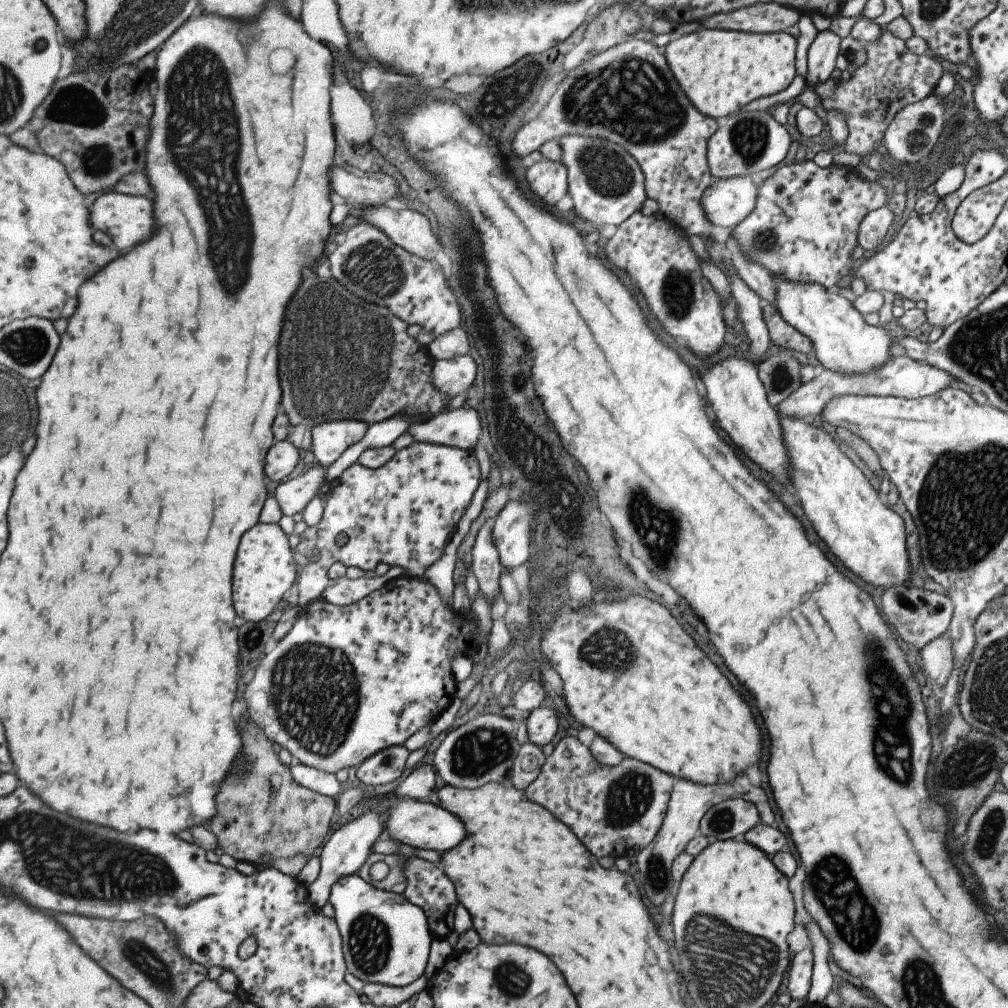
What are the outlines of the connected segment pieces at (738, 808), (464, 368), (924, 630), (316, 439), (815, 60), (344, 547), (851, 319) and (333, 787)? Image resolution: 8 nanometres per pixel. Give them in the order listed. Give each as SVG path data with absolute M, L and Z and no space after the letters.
M725 799L703 813L698 833L711 841L740 839L759 822L760 818L753 804L739 799Z
M467 354L434 360L430 372L431 386L449 399L466 393L475 380L475 367L473 359Z
M905 586L887 590L881 596L881 610L887 618L887 624L893 626L897 636L919 650L924 647L924 644L930 643L931 639L935 640L948 630L953 605L950 598L943 592L934 593L913 586Z
M331 419L314 424L310 429L311 454L326 468L349 446L365 434L369 425L362 420Z
M820 28L815 38L809 44L806 54L806 79L809 85L820 83L831 77L831 72L836 67L840 38Z
M413 441L407 447L403 447L395 451L395 454L380 467L370 469L366 466L361 466L357 461L351 463L348 467L342 469L341 474L330 481L329 487L331 492L326 496L325 505L322 510L321 518L314 524L316 530L316 536L312 547L310 548L312 554L312 560L306 565L305 568L299 569L297 571L297 596L298 596L298 606L303 608L310 601L316 599L320 596L320 592L326 586L327 576L325 575L329 566L333 563L341 563L343 566L356 566L361 568L363 572L369 572L369 570L374 570L375 566L379 562L387 564L387 566L401 566L405 568L403 575L407 577L417 577L418 579L423 579L424 570L437 560L441 554L443 554L443 548L449 542L452 534L455 532L456 524L459 522L459 518L464 513L465 508L467 508L471 496L477 486L479 486L479 467L477 461L475 460L475 453L470 449L460 449L457 447L450 447L447 445L438 445L426 442Z
M773 276L772 282L776 284L773 306L780 312L787 324L790 324L797 332L803 333L803 336L811 341L812 349L815 350L815 358L825 370L848 377L869 375L880 369L890 358L893 358L889 356L889 346L893 343L887 330L879 325L866 324L859 312L852 307L852 304L845 298L838 296L835 290L827 290L815 283L787 282Z
M292 758L288 766L292 779L299 787L335 798L341 792L341 786L333 773L324 773L314 768L302 765L296 758Z

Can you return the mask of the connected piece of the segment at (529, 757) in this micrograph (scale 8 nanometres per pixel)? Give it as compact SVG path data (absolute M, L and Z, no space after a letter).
M527 741L520 746L507 778L515 788L524 788L539 774L544 763L541 747Z

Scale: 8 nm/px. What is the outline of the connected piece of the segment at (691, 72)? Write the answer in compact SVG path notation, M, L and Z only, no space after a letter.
M700 28L692 33L677 37L675 40L670 40L665 45L663 56L673 78L695 110L715 119L719 116L737 113L741 107L752 100L768 97L785 90L796 76L793 66L795 41L786 32L746 33Z

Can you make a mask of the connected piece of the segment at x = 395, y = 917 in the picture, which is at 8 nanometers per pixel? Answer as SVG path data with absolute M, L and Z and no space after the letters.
M357 873L338 877L330 886L328 902L333 908L333 920L337 925L346 972L363 982L404 987L424 974L430 942L433 940L427 928L426 916L417 906L408 903L402 894L388 893L367 884Z

